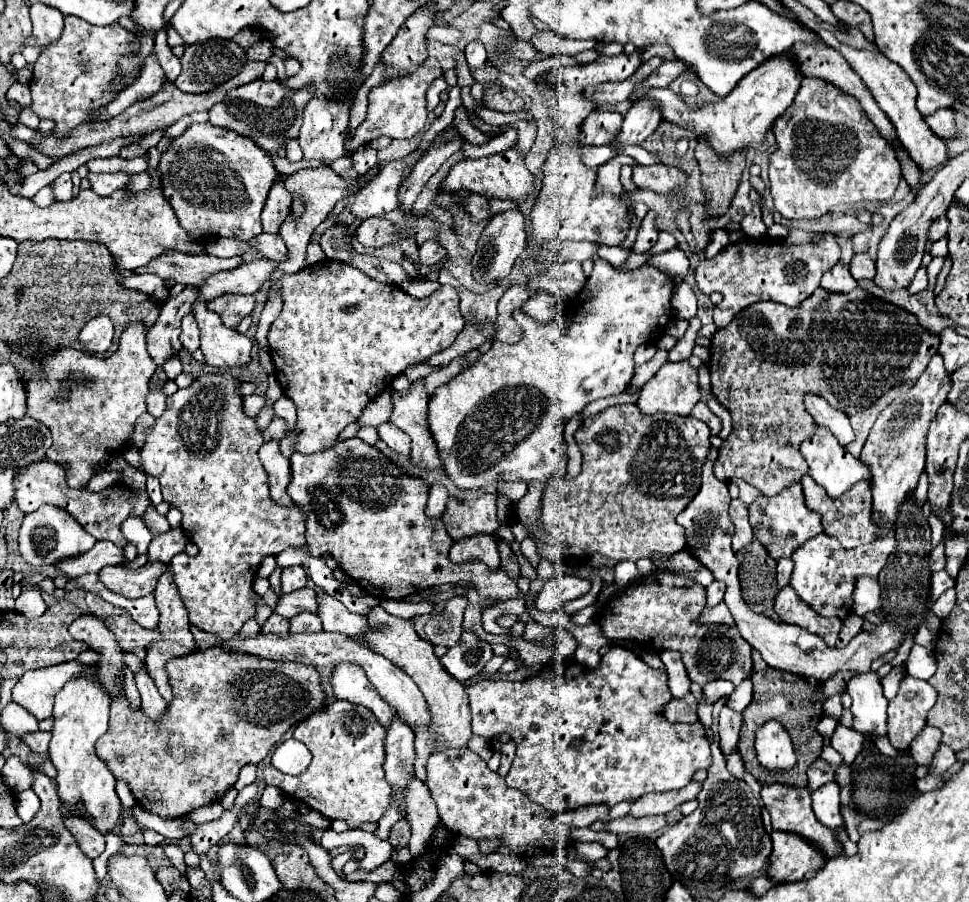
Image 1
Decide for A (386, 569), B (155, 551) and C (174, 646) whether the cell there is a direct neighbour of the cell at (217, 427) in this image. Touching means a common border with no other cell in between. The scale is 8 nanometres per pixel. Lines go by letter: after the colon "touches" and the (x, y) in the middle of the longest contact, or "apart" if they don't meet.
A: touches (304, 532)
B: touches (184, 533)
C: touches (179, 594)

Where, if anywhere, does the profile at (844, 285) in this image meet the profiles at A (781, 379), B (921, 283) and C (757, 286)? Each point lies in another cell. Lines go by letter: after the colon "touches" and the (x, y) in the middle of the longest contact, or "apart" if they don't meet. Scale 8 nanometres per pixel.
A: touches (838, 292)
B: apart
C: touches (827, 270)

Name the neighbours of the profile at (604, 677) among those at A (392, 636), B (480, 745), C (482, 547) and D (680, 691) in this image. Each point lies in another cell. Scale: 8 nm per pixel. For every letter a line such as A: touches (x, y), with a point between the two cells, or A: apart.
A: touches (469, 710)
B: touches (482, 736)
C: apart
D: touches (667, 684)

